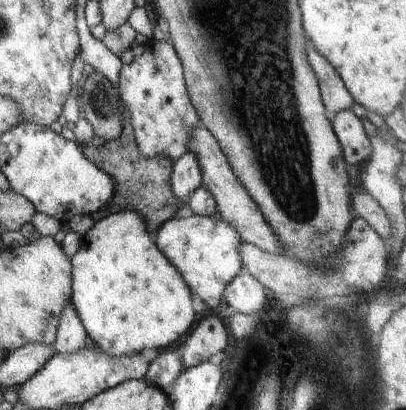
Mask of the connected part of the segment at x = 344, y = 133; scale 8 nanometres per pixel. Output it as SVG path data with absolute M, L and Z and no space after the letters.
M337 111L329 116L331 129L341 145L346 165L359 167L369 157L371 145L359 119L352 111Z

